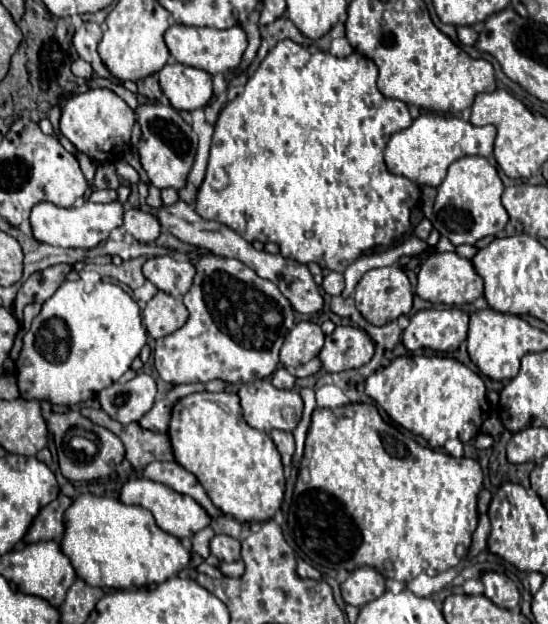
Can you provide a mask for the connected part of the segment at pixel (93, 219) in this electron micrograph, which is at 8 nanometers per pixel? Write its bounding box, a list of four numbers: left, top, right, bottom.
[31,185,129,249]

